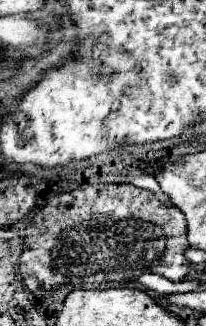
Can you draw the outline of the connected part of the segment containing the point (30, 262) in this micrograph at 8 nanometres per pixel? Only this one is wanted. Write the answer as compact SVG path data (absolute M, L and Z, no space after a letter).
M94 184L84 190L54 196L38 214L30 218L26 228L24 254L20 256L20 274L30 292L54 290L62 284L86 286L114 280L134 280L142 272L160 274L172 282L182 282L190 272L190 262L184 250L190 246L186 240L186 218L176 206L166 206L150 190L130 184Z

